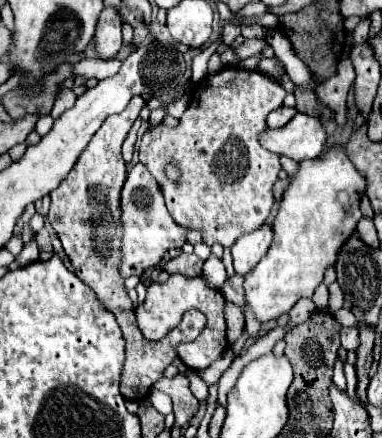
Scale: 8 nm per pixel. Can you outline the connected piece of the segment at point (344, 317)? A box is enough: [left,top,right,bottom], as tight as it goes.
[335,309,357,327]

